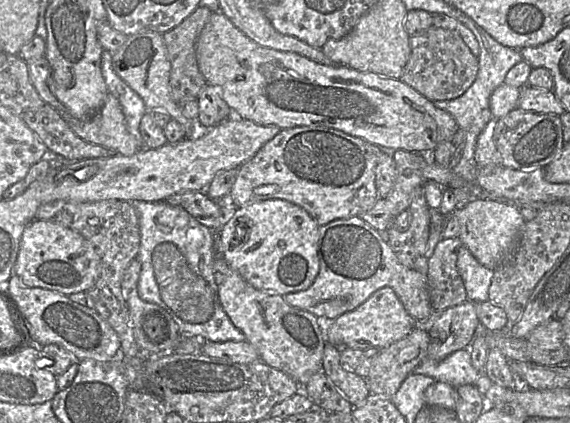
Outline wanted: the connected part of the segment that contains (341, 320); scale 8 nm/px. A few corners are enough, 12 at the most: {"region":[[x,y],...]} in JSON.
{"region":[[383,287],[334,318],[325,342],[381,349],[417,321]]}

